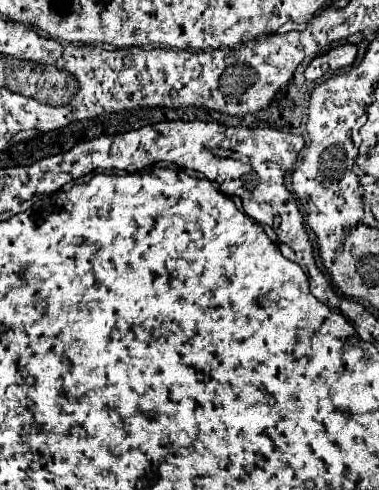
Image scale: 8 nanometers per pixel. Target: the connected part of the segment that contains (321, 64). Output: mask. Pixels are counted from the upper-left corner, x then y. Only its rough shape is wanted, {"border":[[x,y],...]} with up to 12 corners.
{"border":[[354,44],[336,46],[314,58],[304,72],[306,80],[352,66]]}

